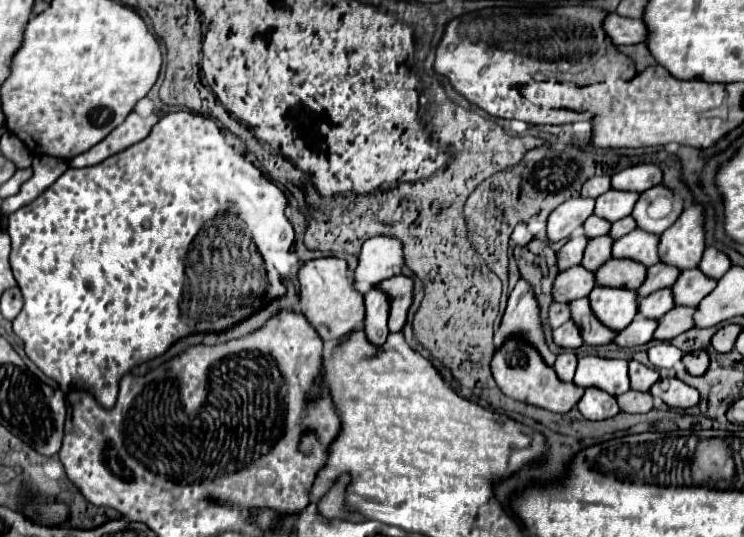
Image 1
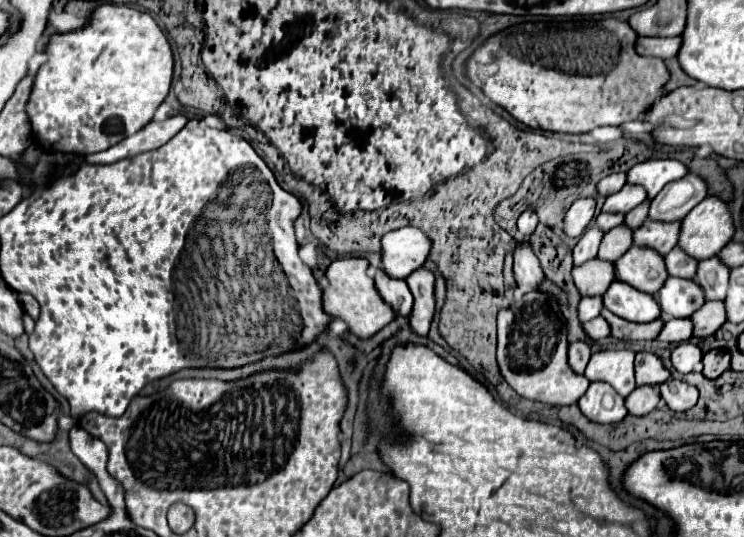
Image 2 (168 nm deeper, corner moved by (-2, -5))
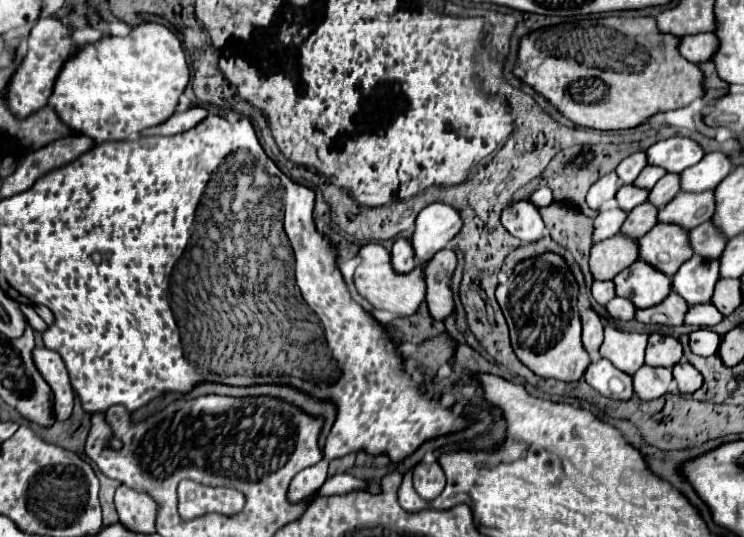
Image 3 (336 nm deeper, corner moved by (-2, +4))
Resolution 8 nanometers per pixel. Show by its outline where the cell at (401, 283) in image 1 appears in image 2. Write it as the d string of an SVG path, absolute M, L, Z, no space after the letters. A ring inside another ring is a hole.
M416 269L406 277L406 283L414 295L414 307L408 317L412 333L426 337L434 315L434 273L428 269Z

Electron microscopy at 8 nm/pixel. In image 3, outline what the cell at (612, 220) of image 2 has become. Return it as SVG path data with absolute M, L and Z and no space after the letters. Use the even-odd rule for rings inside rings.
M630 184L630 186L622 186L622 188L618 190L618 194L616 194L616 202L618 202L618 206L620 206L622 210L630 212L632 208L644 204L644 202L648 200L648 194L650 194L650 190L646 190L646 188L638 188L638 186Z

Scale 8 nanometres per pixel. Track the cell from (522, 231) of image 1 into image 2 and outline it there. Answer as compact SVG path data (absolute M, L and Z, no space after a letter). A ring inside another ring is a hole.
M530 209L524 211L524 213L520 215L520 219L518 219L518 235L530 237L530 235L534 233L536 225L538 225L538 217L534 215L534 211L530 211Z

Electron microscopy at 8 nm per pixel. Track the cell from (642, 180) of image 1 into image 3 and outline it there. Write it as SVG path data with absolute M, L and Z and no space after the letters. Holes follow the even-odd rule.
M674 136L656 142L646 150L646 154L648 154L648 164L662 166L666 172L678 172L678 174L698 164L698 160L704 158L704 150L700 148L700 144L684 136Z

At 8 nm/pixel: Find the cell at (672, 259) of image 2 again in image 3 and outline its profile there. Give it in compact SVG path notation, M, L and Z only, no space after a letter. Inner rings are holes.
M704 222L702 226L690 230L690 240L694 252L706 258L718 258L728 244L728 238L722 234L718 226L714 226L714 222Z

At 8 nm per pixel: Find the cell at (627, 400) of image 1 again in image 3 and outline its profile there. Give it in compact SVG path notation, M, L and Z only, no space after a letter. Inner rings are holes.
M644 364L636 374L634 374L634 392L642 400L654 400L666 394L668 386L672 382L672 370L670 368L652 368Z

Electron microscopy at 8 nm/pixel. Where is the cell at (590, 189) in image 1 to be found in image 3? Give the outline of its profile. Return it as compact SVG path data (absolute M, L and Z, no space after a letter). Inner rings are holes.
M636 152L636 154L628 156L628 158L624 158L624 162L618 164L618 168L616 168L618 178L620 178L624 184L632 184L632 182L638 178L638 174L644 170L644 166L648 164L646 158L648 158L646 152Z

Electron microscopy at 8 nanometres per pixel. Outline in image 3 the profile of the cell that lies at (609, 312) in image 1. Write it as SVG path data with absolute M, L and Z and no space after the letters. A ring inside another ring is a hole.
M638 260L628 270L622 270L622 274L614 278L614 282L618 296L630 298L638 308L660 304L672 290L672 278L644 260Z

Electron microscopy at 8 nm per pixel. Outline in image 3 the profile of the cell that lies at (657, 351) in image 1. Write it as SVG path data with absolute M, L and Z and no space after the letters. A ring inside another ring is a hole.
M702 328L702 330L696 330L690 334L690 348L694 350L694 354L712 356L718 352L720 340L722 340L720 334L712 332L710 328Z

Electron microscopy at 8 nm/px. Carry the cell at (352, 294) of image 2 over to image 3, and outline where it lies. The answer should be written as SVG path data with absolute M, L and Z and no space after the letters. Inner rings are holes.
M366 244L360 250L360 256L364 258L364 262L356 268L356 290L358 294L372 306L372 308L380 308L380 310L390 310L390 312L400 312L400 314L414 314L420 304L426 298L426 274L424 274L424 266L418 264L412 272L408 274L398 274L392 268L390 262L390 252L382 246L382 244Z

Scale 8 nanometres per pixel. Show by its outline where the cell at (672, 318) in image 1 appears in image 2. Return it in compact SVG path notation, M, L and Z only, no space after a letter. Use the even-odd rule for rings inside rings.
M722 301L704 303L698 311L692 313L690 321L694 323L694 331L692 331L694 337L708 337L708 335L712 335L726 321L724 303Z

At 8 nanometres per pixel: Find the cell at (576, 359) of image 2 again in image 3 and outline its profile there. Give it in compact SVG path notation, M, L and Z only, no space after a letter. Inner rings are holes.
M588 308L584 314L582 314L582 342L590 354L590 358L594 360L598 354L598 348L604 340L604 324L600 320L600 316Z

